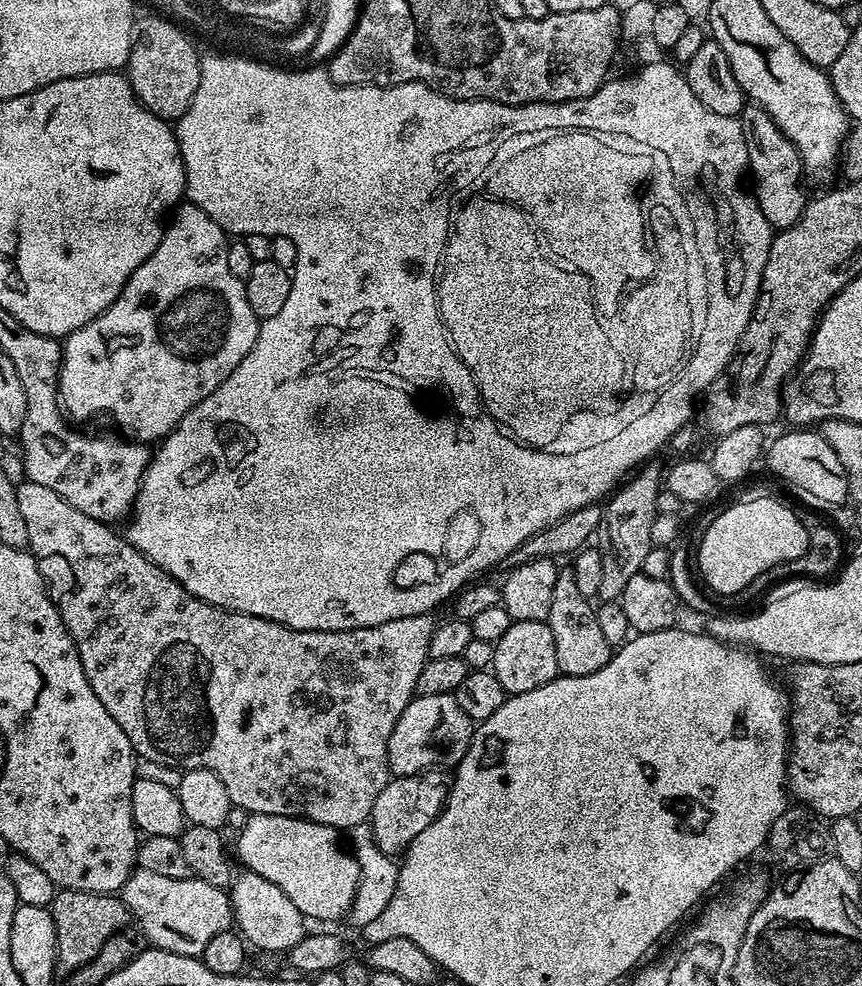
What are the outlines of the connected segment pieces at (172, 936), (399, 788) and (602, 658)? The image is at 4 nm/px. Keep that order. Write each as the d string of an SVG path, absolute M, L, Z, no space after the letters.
M137 867L124 883L122 899L145 937L155 947L165 948L174 954L203 957L206 942L229 931L234 924L229 893L195 878L166 878L163 874L153 874L150 870Z
M443 771L420 772L417 776L398 776L389 779L388 785L374 801L370 817L372 841L388 856L399 857L412 845L414 838L430 826L448 803L450 780Z
M560 570L556 573L554 595L546 622L550 626L550 634L554 634L558 666L563 675L594 674L594 670L602 670L602 666L606 666L606 662L614 651L613 645L606 642L606 637L602 635L602 630L598 627L593 601L583 596L578 586L574 586L574 574L570 570Z

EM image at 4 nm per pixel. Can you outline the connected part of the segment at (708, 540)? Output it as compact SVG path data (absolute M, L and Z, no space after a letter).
M756 496L753 500L740 500L720 512L708 524L704 537L698 540L698 562L700 579L709 584L721 598L728 598L743 588L748 588L759 576L771 568L779 569L786 562L796 560L808 549L809 529L783 504L772 496Z

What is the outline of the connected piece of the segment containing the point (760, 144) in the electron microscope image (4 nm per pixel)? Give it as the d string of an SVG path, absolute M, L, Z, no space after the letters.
M749 103L738 119L746 138L750 184L762 214L766 214L766 222L770 222L774 230L794 226L794 222L798 222L798 218L804 213L806 203L804 188L800 185L800 176L805 175L805 170L798 150L786 138L786 134L778 130L770 114L766 114L766 110L762 110L757 104Z

